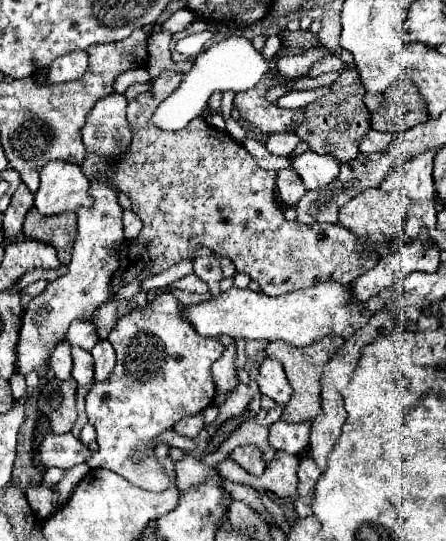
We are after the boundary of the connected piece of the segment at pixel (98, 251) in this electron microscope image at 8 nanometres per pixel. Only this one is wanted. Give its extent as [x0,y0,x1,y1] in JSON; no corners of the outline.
[18,181,124,379]

